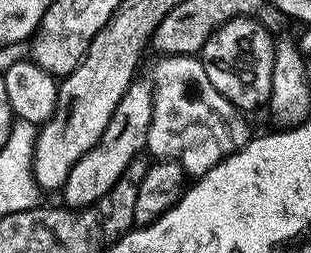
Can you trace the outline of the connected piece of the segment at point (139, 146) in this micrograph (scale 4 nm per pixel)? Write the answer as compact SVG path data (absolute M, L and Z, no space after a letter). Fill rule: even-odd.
M136 79L128 91L124 91L124 99L120 99L108 127L104 127L104 135L100 135L98 142L78 160L76 167L68 171L68 179L62 184L60 196L69 208L85 209L87 205L96 203L96 199L108 195L120 175L124 175L135 157L146 149L148 127L154 111L154 88L149 80Z

